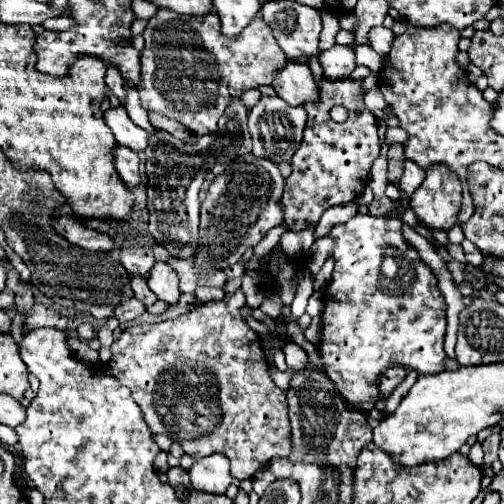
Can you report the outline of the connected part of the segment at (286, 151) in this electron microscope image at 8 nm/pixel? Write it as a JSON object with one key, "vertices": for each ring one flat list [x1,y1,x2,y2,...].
{"vertices":[[278,96,260,98,258,104,248,114,248,126,250,126,250,134,252,134,252,142,254,142,252,154,256,154,260,158,268,158,270,162,276,162,276,164,290,160,302,142,306,118,308,118,308,114,306,114,304,106,302,108,300,106,288,106]]}

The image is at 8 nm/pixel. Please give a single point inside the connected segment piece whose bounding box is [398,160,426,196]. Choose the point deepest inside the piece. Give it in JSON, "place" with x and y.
{"place":[412,178]}

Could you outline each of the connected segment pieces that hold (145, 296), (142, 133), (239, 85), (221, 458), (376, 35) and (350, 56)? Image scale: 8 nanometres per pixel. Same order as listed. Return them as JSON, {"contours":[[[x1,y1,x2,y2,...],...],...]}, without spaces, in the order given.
{"contours":[[[134,276,130,280,130,286,132,286,132,292,134,292,134,298,138,298,142,304,154,304,156,302,156,296,152,294,152,290,148,288,146,284,146,278,140,278,140,276]],[[122,106,106,110,104,120,110,126,110,130,116,136,116,140,118,140,120,146,126,146,126,148,130,148,134,152,146,150,146,146,148,146,148,132,144,128,136,126,128,118,128,114,126,114,126,110]],[[158,8,148,20,144,40,140,84,142,108,184,124,196,136,216,132,216,122,232,98,242,96,250,88,272,86,274,72,288,62,260,14,238,38,226,38,220,32,220,20,214,12,184,16,168,8]],[[216,452,196,460,190,466,188,474,190,474,192,486,196,486,196,490,208,492,208,494,224,494,232,482,228,458,224,454,216,454]],[[374,26,374,28,370,30,370,34,368,34,368,44,370,44,380,56,386,56,388,50,390,50,390,46,392,46,392,38,394,38,394,34,392,34,390,28,386,28,386,26]],[[332,46,330,50,320,52,318,62,324,68,324,76,332,78,332,80,348,78,352,74,352,70,356,68,354,50,348,46]]]}

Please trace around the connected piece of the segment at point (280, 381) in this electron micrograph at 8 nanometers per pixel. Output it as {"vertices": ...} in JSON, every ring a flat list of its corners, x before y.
{"vertices":[[275,367,270,368,270,376,276,386,278,386,283,391,287,391,290,387,290,380,292,377,293,371,288,369,284,372,279,371]]}

